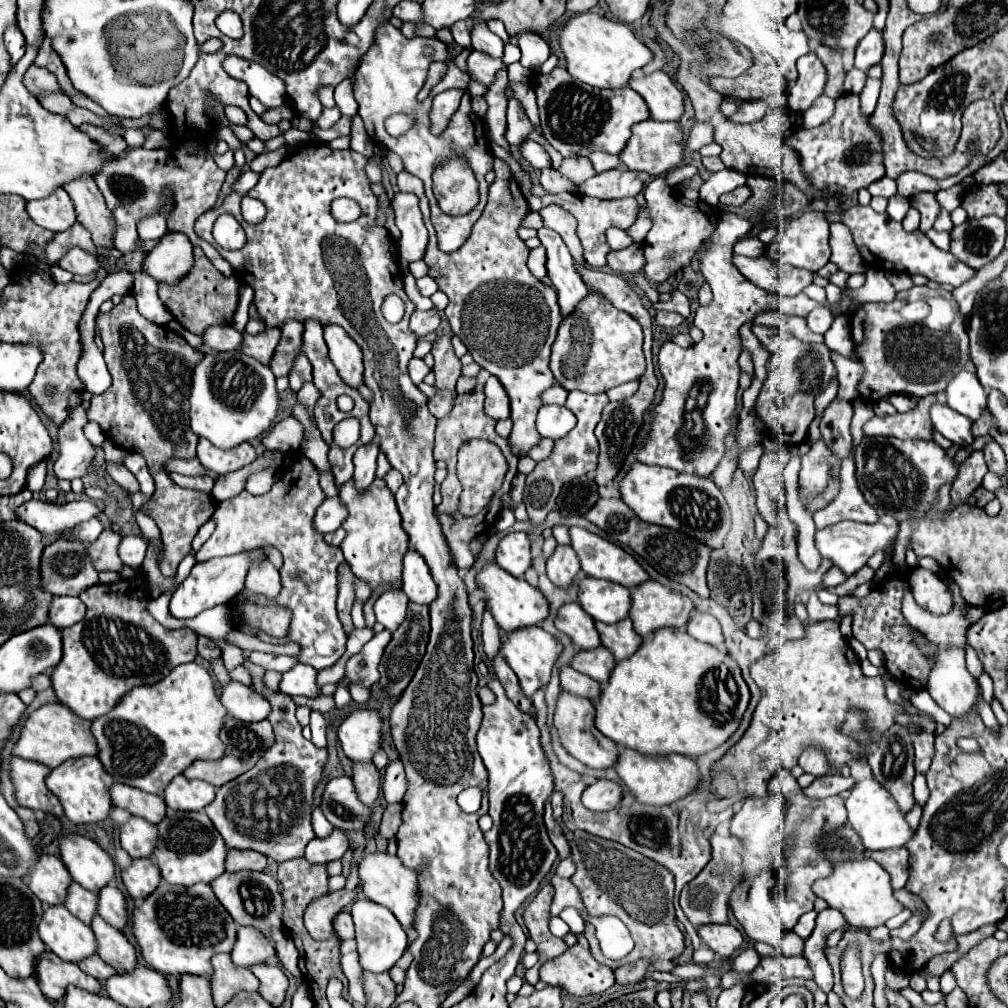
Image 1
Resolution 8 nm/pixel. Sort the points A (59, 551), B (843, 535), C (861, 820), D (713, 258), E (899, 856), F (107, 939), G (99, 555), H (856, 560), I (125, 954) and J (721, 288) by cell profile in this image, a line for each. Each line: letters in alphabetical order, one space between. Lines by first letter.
A
B H
C
D J
E
F I
G

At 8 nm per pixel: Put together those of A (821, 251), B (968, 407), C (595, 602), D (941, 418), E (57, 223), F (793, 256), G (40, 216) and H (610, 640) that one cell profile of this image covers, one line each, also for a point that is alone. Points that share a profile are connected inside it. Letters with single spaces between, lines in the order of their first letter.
A F
B
C
D
E G
H

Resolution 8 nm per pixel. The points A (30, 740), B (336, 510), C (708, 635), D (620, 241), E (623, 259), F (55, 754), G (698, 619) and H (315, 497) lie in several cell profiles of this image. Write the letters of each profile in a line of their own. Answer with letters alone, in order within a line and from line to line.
A F
B
C G
D
E
H

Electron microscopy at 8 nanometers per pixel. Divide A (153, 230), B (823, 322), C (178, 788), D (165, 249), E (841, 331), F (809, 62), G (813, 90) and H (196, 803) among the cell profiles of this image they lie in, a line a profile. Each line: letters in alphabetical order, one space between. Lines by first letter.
A
B
C H
D
E
F G

